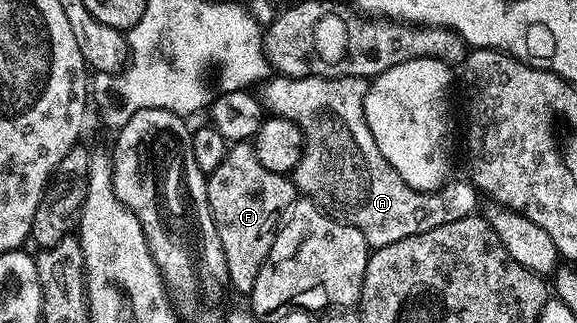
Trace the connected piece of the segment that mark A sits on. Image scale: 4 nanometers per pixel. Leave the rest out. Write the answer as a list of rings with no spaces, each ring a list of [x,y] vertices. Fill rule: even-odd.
[[[276,74],[262,85],[261,102],[266,111],[271,116],[293,122],[303,135],[303,157],[293,173],[296,189],[335,219],[359,228],[361,234],[365,234],[365,242],[371,250],[389,246],[389,242],[401,242],[401,238],[409,238],[413,234],[425,234],[425,230],[433,230],[445,222],[457,222],[457,218],[472,215],[476,211],[475,203],[481,200],[481,196],[475,185],[466,179],[452,179],[438,192],[418,192],[406,184],[401,174],[389,166],[389,162],[385,162],[365,122],[363,99],[368,87],[366,79],[354,76],[289,78]]]

